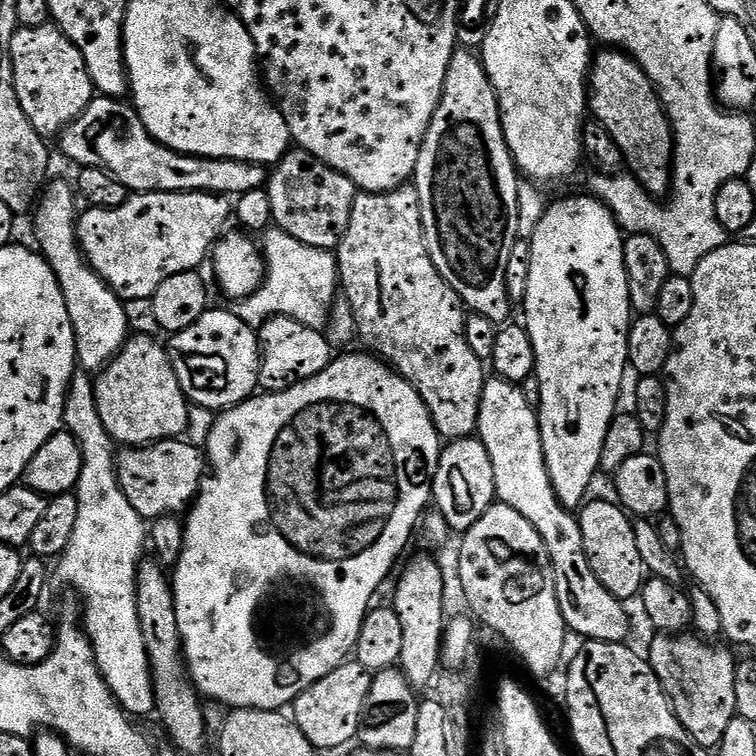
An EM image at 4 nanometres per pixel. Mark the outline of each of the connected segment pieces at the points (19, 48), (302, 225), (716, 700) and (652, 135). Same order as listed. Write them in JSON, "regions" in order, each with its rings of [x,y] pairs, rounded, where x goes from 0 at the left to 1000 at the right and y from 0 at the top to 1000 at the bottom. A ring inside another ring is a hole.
{"regions":[[[[65,30],[54,37],[22,36],[13,56],[13,66],[24,135],[34,156],[40,156],[45,172],[50,172],[54,180],[78,181],[124,131],[122,104],[103,61],[98,61],[93,50],[87,50],[78,37]]],[[[382,198],[369,217],[358,224],[352,245],[357,257],[360,294],[378,310],[394,315],[405,325],[443,331],[463,299],[468,262],[474,250],[460,233],[431,220],[415,204],[401,198]]],[[[868,839],[864,840],[862,853],[854,861],[854,872],[861,878],[865,892],[873,899],[878,917],[889,927],[889,935],[894,938],[894,948],[902,955],[902,960],[930,989],[938,992],[951,991],[955,981],[955,971],[960,971],[960,960],[966,960],[968,952],[975,951],[971,934],[971,886],[975,874],[958,857],[946,857],[946,851],[914,839]]],[[[824,66],[790,67],[783,77],[783,89],[778,103],[778,135],[787,163],[796,165],[802,177],[817,188],[825,205],[829,226],[841,231],[840,242],[864,262],[880,261],[888,247],[889,209],[892,205],[892,176],[889,160],[884,156],[876,128],[860,108],[860,103],[847,91],[847,86]]]]}

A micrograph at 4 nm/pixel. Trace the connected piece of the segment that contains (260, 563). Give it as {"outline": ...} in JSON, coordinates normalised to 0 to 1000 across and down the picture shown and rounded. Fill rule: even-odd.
{"outline":[[[450,468],[450,470],[446,470],[446,471],[444,471],[444,472],[443,472],[443,475],[440,475],[440,478],[439,478],[439,480],[438,480],[438,481],[434,481],[434,483],[433,483],[433,484],[431,484],[431,489],[426,489],[426,491],[425,491],[425,492],[423,492],[423,493],[421,493],[421,495],[419,495],[419,497],[417,497],[417,499],[415,499],[415,500],[405,500],[405,501],[403,501],[403,503],[396,503],[396,505],[394,505],[394,507],[393,507],[393,508],[385,508],[385,511],[382,511],[382,513],[372,513],[372,515],[369,515],[369,516],[366,516],[366,517],[364,517],[364,519],[349,519],[349,520],[348,520],[348,521],[335,521],[335,522],[332,522],[332,524],[329,524],[329,525],[328,525],[328,528],[327,528],[327,529],[323,529],[323,530],[321,530],[321,532],[319,532],[319,533],[317,533],[317,534],[311,534],[311,537],[310,537],[310,538],[307,538],[307,540],[298,540],[298,541],[295,541],[295,544],[292,544],[292,545],[291,545],[291,546],[290,546],[290,549],[287,549],[287,550],[286,550],[286,552],[284,552],[284,556],[283,556],[283,558],[282,558],[282,566],[280,566],[280,567],[279,567],[279,569],[278,569],[278,571],[276,571],[276,577],[275,577],[275,585],[274,585],[274,589],[272,589],[272,614],[274,614],[274,618],[275,618],[275,619],[276,619],[276,620],[278,620],[278,627],[275,627],[275,628],[271,628],[271,631],[270,631],[270,634],[269,634],[269,635],[266,635],[266,636],[265,636],[265,649],[263,649],[263,651],[261,651],[261,653],[259,653],[259,659],[258,659],[258,663],[257,663],[257,665],[255,665],[255,667],[254,667],[254,668],[253,668],[253,672],[251,672],[251,676],[250,676],[250,677],[249,677],[249,679],[247,679],[247,683],[246,683],[246,687],[245,687],[245,688],[243,688],[243,721],[242,721],[242,722],[241,722],[241,733],[239,733],[239,734],[238,734],[238,737],[237,737],[237,738],[235,738],[235,743],[234,743],[234,745],[233,745],[233,749],[231,749],[231,751],[229,751],[229,753],[226,753],[226,757],[225,757],[225,766],[226,766],[226,769],[228,769],[228,784],[229,784],[229,786],[230,786],[230,802],[231,802],[231,803],[233,803],[233,806],[234,806],[234,807],[235,807],[235,839],[237,839],[237,840],[238,840],[238,843],[239,843],[239,844],[241,844],[241,849],[242,849],[242,851],[243,851],[243,877],[245,877],[245,878],[247,878],[247,881],[249,881],[249,893],[250,893],[250,894],[253,894],[253,896],[254,896],[254,906],[257,906],[257,907],[258,907],[258,909],[259,909],[259,913],[261,913],[261,915],[263,915],[263,917],[265,917],[265,919],[266,919],[266,922],[269,922],[269,925],[270,925],[270,926],[271,926],[271,927],[275,927],[275,929],[279,929],[279,927],[286,927],[286,929],[287,929],[287,930],[290,930],[290,931],[291,931],[291,933],[292,933],[292,934],[295,934],[295,935],[296,935],[296,937],[298,937],[298,938],[302,938],[302,939],[311,939],[311,938],[315,938],[315,937],[335,937],[335,938],[336,938],[336,939],[352,939],[352,940],[353,940],[353,942],[369,942],[369,940],[372,940],[372,939],[376,939],[376,938],[380,938],[380,937],[381,937],[381,935],[382,935],[382,933],[385,933],[385,930],[386,930],[386,927],[388,927],[388,926],[392,926],[392,925],[393,925],[393,923],[394,923],[394,918],[399,918],[399,917],[401,917],[401,915],[402,915],[402,914],[405,914],[405,913],[406,913],[406,911],[407,911],[407,910],[409,910],[409,909],[410,909],[410,907],[415,907],[415,902],[421,902],[421,897],[431,897],[431,892],[437,892],[437,886],[442,886],[442,885],[443,885],[443,884],[446,884],[446,882],[447,882],[447,881],[452,881],[452,880],[454,880],[454,878],[456,878],[456,877],[458,877],[458,874],[459,874],[459,873],[460,873],[460,872],[462,872],[462,869],[464,869],[464,868],[466,868],[466,866],[467,866],[467,864],[470,864],[470,861],[471,861],[471,851],[472,851],[472,849],[474,849],[474,839],[475,839],[475,837],[476,837],[476,835],[478,835],[478,833],[479,833],[479,823],[480,823],[480,821],[481,821],[481,819],[483,819],[483,817],[484,817],[484,812],[485,812],[485,811],[487,811],[487,807],[488,807],[488,804],[491,804],[491,803],[493,803],[493,799],[495,799],[495,795],[496,795],[496,794],[492,794],[492,792],[495,792],[495,791],[496,791],[496,788],[497,788],[497,782],[500,782],[500,780],[501,780],[501,778],[503,778],[503,776],[505,776],[505,775],[507,775],[507,772],[508,772],[508,766],[511,766],[511,765],[512,765],[512,762],[513,762],[513,761],[516,761],[516,759],[517,759],[517,757],[519,757],[519,750],[521,750],[521,749],[522,749],[522,746],[524,746],[524,739],[526,739],[526,738],[528,738],[528,735],[529,735],[529,734],[532,734],[532,733],[533,733],[533,730],[534,730],[534,724],[537,724],[537,722],[538,722],[538,720],[540,720],[540,713],[542,713],[542,712],[544,712],[544,709],[545,709],[545,702],[548,702],[548,701],[549,701],[549,698],[550,698],[550,702],[552,702],[552,698],[553,698],[553,694],[554,694],[554,693],[556,693],[556,692],[557,692],[557,688],[558,688],[558,684],[560,684],[560,683],[561,683],[561,681],[562,681],[562,677],[563,677],[563,673],[565,673],[565,672],[566,672],[566,671],[567,671],[567,667],[569,667],[569,663],[570,663],[570,661],[571,661],[571,660],[573,660],[573,655],[571,655],[571,635],[573,635],[573,632],[575,632],[575,631],[577,631],[577,623],[578,623],[578,622],[579,622],[579,611],[581,611],[581,610],[582,610],[582,599],[583,599],[583,597],[585,597],[585,578],[582,578],[582,577],[581,577],[581,574],[578,574],[578,573],[577,573],[577,565],[575,565],[575,563],[574,563],[574,558],[573,558],[573,557],[571,557],[571,554],[570,554],[570,553],[569,553],[569,548],[567,548],[567,546],[566,546],[566,544],[565,544],[565,542],[563,542],[563,537],[562,537],[562,536],[561,536],[561,533],[560,533],[560,532],[558,532],[558,526],[557,526],[557,525],[556,525],[556,524],[554,524],[554,521],[552,521],[552,520],[550,520],[550,517],[549,517],[549,516],[548,516],[548,511],[542,511],[542,509],[541,509],[541,508],[540,508],[540,504],[538,504],[538,503],[533,503],[533,501],[532,501],[532,500],[530,500],[530,497],[529,497],[529,493],[528,493],[528,492],[525,492],[525,491],[522,491],[522,489],[520,489],[520,488],[519,488],[519,487],[517,487],[517,485],[515,485],[515,483],[513,483],[513,481],[512,481],[512,480],[509,480],[509,478],[508,478],[508,476],[507,476],[507,475],[503,475],[503,474],[499,474],[499,472],[497,472],[497,471],[496,471],[496,470],[492,470],[492,468],[485,468],[485,470],[487,470],[487,471],[452,471],[452,470],[458,470],[458,468]],[[373,759],[390,759],[390,762],[397,762],[397,761],[398,761],[398,759],[401,759],[401,762],[413,762],[413,767],[414,767],[414,770],[415,770],[415,771],[417,771],[417,772],[423,772],[423,778],[425,778],[425,779],[426,779],[426,780],[427,780],[427,783],[429,783],[429,788],[434,788],[434,804],[439,804],[439,836],[434,836],[434,847],[423,847],[423,852],[413,852],[413,857],[407,857],[407,862],[397,862],[397,868],[386,868],[386,873],[376,873],[376,878],[365,878],[365,873],[354,873],[354,868],[349,868],[349,862],[344,862],[344,857],[339,857],[339,847],[333,847],[333,804],[335,804],[335,803],[336,803],[336,800],[337,800],[337,799],[339,799],[339,788],[344,788],[344,783],[349,783],[349,772],[354,772],[354,771],[356,771],[356,770],[357,770],[357,769],[360,769],[360,762],[370,762],[370,761],[373,761]]]}

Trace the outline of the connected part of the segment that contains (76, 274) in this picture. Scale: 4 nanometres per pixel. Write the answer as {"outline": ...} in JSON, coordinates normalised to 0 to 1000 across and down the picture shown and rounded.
{"outline":[[[71,238],[57,250],[45,275],[46,327],[66,352],[66,357],[71,357],[77,378],[82,378],[82,394],[87,394],[87,411],[93,414],[93,431],[98,431],[104,485],[118,495],[127,495],[159,467],[159,459],[171,447],[169,413],[164,409],[168,406],[153,385],[119,353],[116,340],[106,331],[106,319],[101,316],[103,259],[97,245],[91,239],[90,245],[85,238]]]}

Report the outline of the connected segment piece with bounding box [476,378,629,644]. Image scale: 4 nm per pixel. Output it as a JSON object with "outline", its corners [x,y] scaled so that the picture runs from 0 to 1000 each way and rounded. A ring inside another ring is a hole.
{"outline":[[[660,500],[642,501],[630,571],[653,616],[655,660],[675,669],[675,675],[685,675],[685,680],[712,701],[722,722],[725,737],[730,739],[738,802],[753,832],[761,840],[763,836],[772,841],[767,844],[774,848],[827,851],[832,845],[831,810],[825,806],[829,803],[787,762],[771,725],[766,687],[746,672],[733,653],[717,595],[714,553],[710,541],[696,532],[696,521],[690,521],[688,509]]]}

